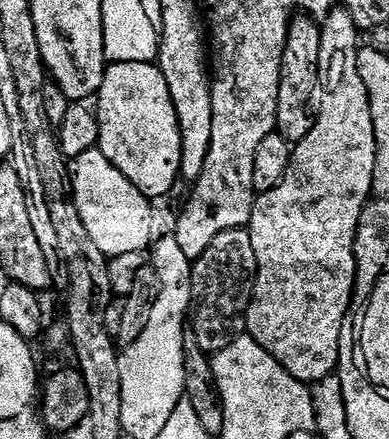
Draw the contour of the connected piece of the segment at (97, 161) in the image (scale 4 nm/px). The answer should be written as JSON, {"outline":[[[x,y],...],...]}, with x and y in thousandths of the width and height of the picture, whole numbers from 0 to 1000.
{"outline":[[[221,344],[190,362],[183,410],[193,424],[208,503],[219,503],[219,522],[229,522],[229,540],[239,540],[260,576],[293,585],[311,576],[380,569],[378,560],[388,554],[391,456],[375,453],[257,344]]]}

